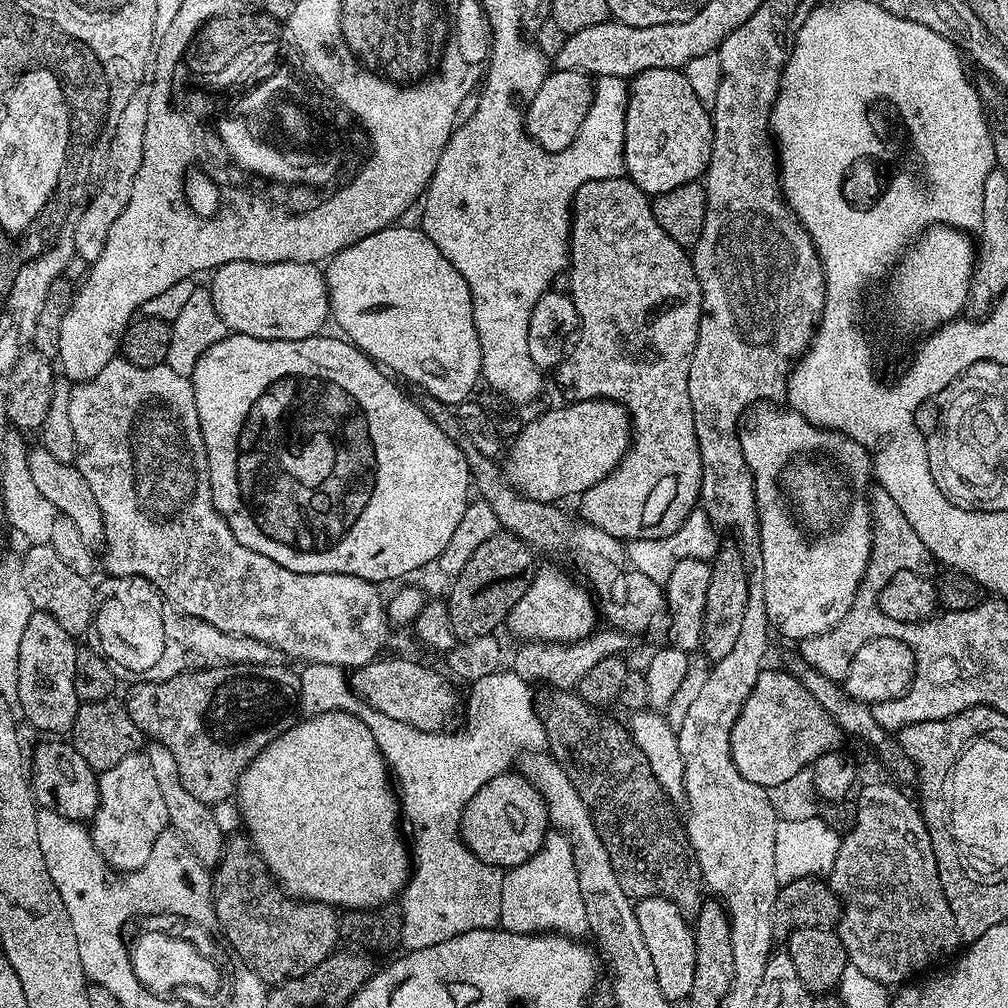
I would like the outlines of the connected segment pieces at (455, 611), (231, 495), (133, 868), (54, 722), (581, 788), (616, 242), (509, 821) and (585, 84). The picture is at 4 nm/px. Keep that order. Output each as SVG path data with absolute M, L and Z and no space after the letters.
M498 531L494 538L478 546L474 558L466 562L463 570L451 581L452 593L446 599L449 620L461 641L467 642L479 636L491 636L508 619L510 610L530 586L538 571L537 553L532 545L522 542L513 532Z
M229 334L214 342L214 346L198 358L198 366L194 366L190 379L210 462L212 501L242 546L258 554L266 554L266 558L274 558L278 566L286 566L286 570L294 570L298 574L357 576L380 586L383 580L400 580L426 567L431 560L432 563L439 561L442 550L446 550L446 542L450 542L458 521L468 509L470 469L459 446L435 425L416 400L414 402L404 394L399 388L401 385L385 369L347 339L326 335L286 341Z
M137 754L122 758L118 766L99 773L100 806L90 821L92 841L108 863L117 873L137 872L152 857L154 842L158 834L169 827L166 802L162 790L154 778L147 754Z
M33 610L30 622L26 622L26 630L22 633L22 646L18 646L18 702L19 715L25 716L40 732L71 733L74 718L78 714L81 701L74 690L74 658L76 657L77 641L50 614Z
M540 686L534 692L534 707L536 715L544 722L544 729L546 730L546 738L548 743L546 745L547 751L553 756L562 766L562 770L566 770L566 774L570 778L570 782L574 782L574 786L578 790L578 794L582 798L582 802L586 802L586 806L592 815L594 826L598 830L598 838L602 838L602 842L606 846L606 854L610 854L610 862L614 866L614 874L618 878L618 886L622 886L622 890L627 896L632 897L633 901L641 900L642 898L650 898L651 896L661 896L670 902L674 902L685 914L695 914L699 912L702 903L702 881L700 878L700 868L696 864L696 858L692 855L685 833L678 825L672 821L672 812L669 801L666 799L660 784L654 778L654 770L650 770L646 754L642 754L642 750L638 745L632 741L631 735L620 724L615 724L612 720L607 720L604 714L601 714L597 709L593 708L591 704L585 704L584 699L579 694L572 690L565 690L563 688L549 688L547 686Z
M624 176L606 178L586 182L576 191L576 199L572 202L572 242L570 245L570 271L567 273L570 295L574 302L574 310L578 310L580 327L574 343L569 347L565 357L555 369L554 376L560 383L569 401L577 400L613 400L627 410L632 422L632 445L622 458L622 462L613 472L606 474L602 482L590 486L584 495L579 497L579 515L596 528L606 530L611 536L618 536L625 541L641 540L642 538L662 538L666 534L674 534L678 526L686 522L692 509L697 507L702 486L702 458L698 450L698 438L694 434L694 410L690 410L690 358L694 354L694 346L698 342L698 326L700 325L700 311L702 310L702 294L696 271L692 265L689 249L684 248L658 222L652 213L652 201L648 193L637 186L634 181Z
M509 770L486 782L486 786L459 809L458 835L474 855L487 860L490 866L501 870L522 866L522 862L538 854L542 846L550 824L547 810L535 786L519 771Z
M561 68L549 71L537 83L540 85L537 86L536 93L528 104L528 117L525 118L523 127L527 135L531 136L545 152L561 152L574 142L592 104L593 83L593 77L587 72Z

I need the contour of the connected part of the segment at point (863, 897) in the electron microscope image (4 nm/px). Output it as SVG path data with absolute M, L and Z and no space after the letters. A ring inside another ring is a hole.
M868 784L864 789L859 789L858 795L855 797L856 821L850 831L843 833L840 841L840 849L837 857L834 858L834 864L831 872L826 876L829 886L836 891L836 897L839 898L842 911L840 913L840 922L838 925L838 935L842 946L848 955L848 963L851 967L862 970L862 974L866 974L870 978L874 978L874 982L885 986L903 985L905 982L911 981L913 978L919 977L925 970L931 966L935 960L940 960L943 956L948 956L956 947L962 944L960 935L958 934L958 926L954 926L954 914L950 914L950 906L946 902L946 894L942 890L942 882L938 878L938 862L934 858L934 846L930 840L928 828L924 825L924 817L920 815L919 807L903 792L903 787L892 784Z

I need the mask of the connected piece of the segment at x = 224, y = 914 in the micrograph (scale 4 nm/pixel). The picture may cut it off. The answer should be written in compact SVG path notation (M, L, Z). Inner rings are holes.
M229 835L224 842L224 856L211 873L212 905L216 911L219 935L232 947L241 962L265 985L275 986L310 974L327 956L337 951L341 943L340 916L331 904L319 904L313 900L297 900L276 883L266 862L256 852L247 835Z

